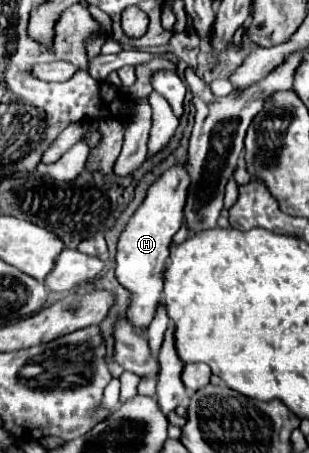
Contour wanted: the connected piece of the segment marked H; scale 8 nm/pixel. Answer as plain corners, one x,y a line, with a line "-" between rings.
176,164
168,168
148,188
144,202
130,218
126,230
120,234
118,254
116,254
116,280
130,292
126,316
134,328
146,330
154,320
158,306
162,304
162,286
164,286
162,272
166,268
168,246
172,242
172,236
182,226
182,210
186,204
188,186
190,186
190,176
186,172
186,164

